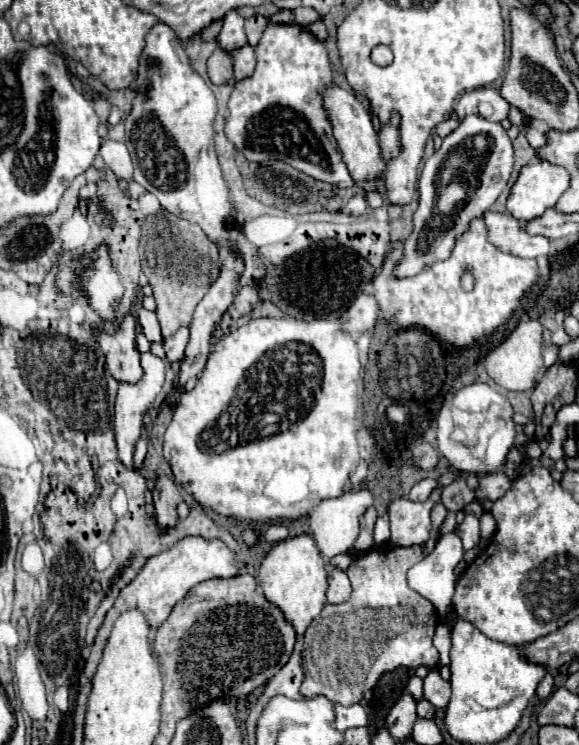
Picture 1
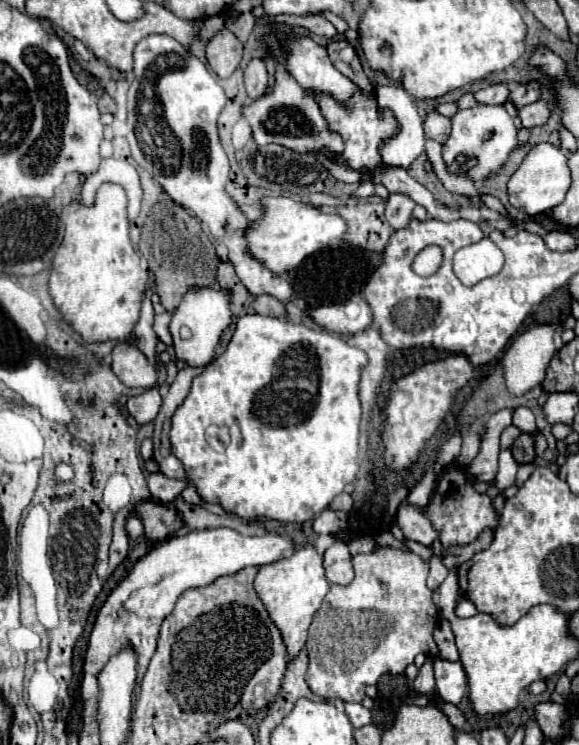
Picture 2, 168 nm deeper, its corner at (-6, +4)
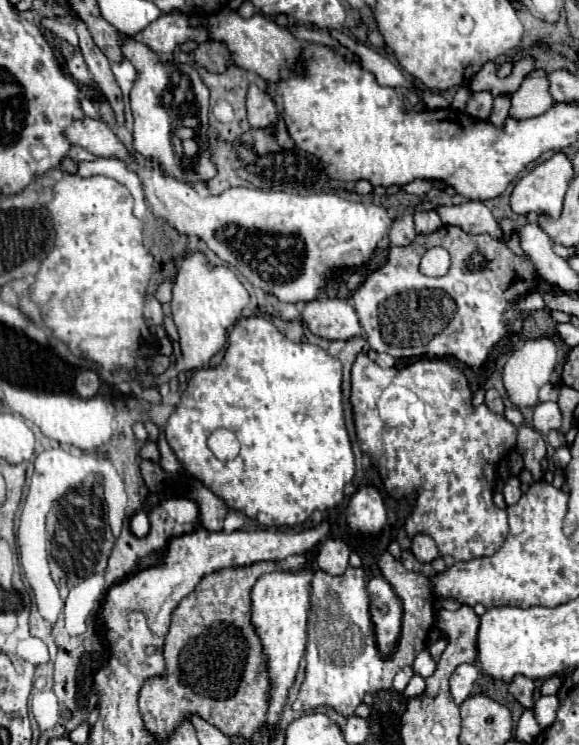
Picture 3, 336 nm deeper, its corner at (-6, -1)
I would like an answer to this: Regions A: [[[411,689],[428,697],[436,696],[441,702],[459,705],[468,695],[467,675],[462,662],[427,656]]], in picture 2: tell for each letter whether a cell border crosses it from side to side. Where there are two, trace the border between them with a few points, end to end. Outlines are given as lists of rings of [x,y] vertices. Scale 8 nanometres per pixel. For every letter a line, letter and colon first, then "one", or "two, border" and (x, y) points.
A: two, border (438, 658), (433, 664), (434, 692), (436, 695)

